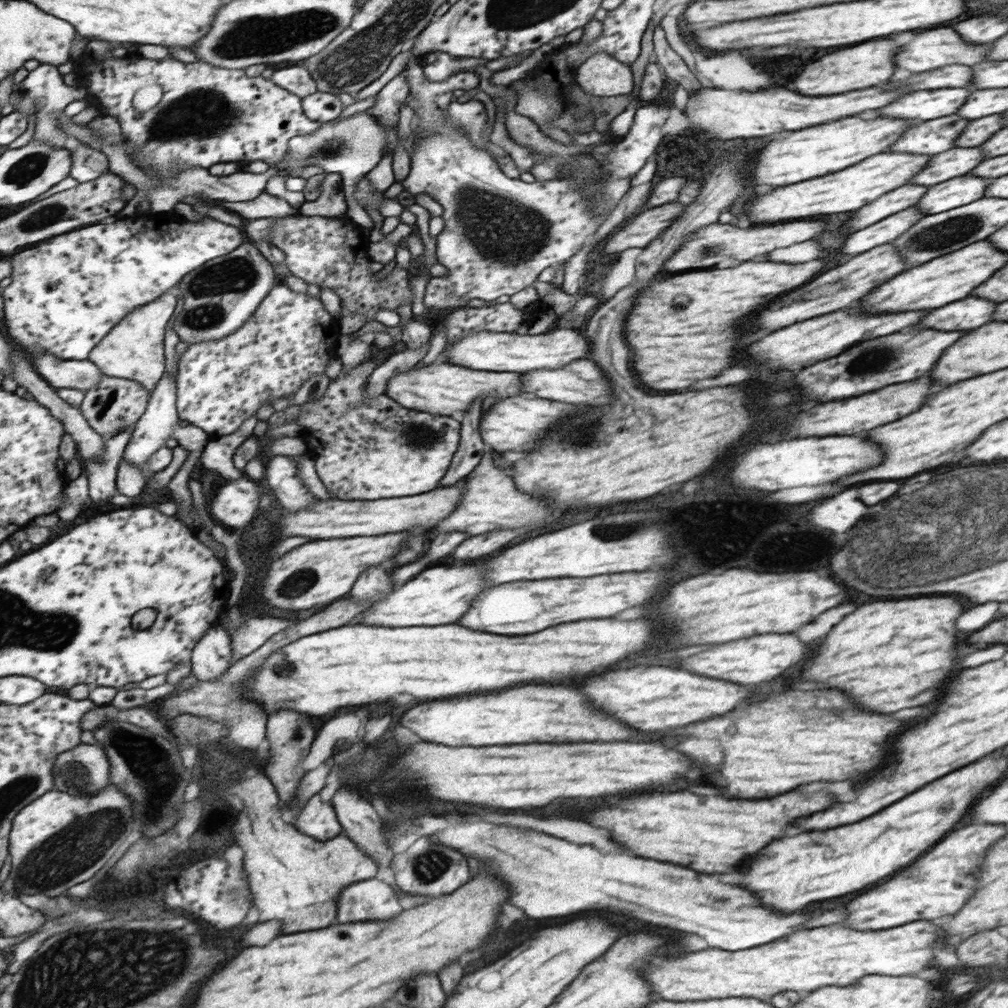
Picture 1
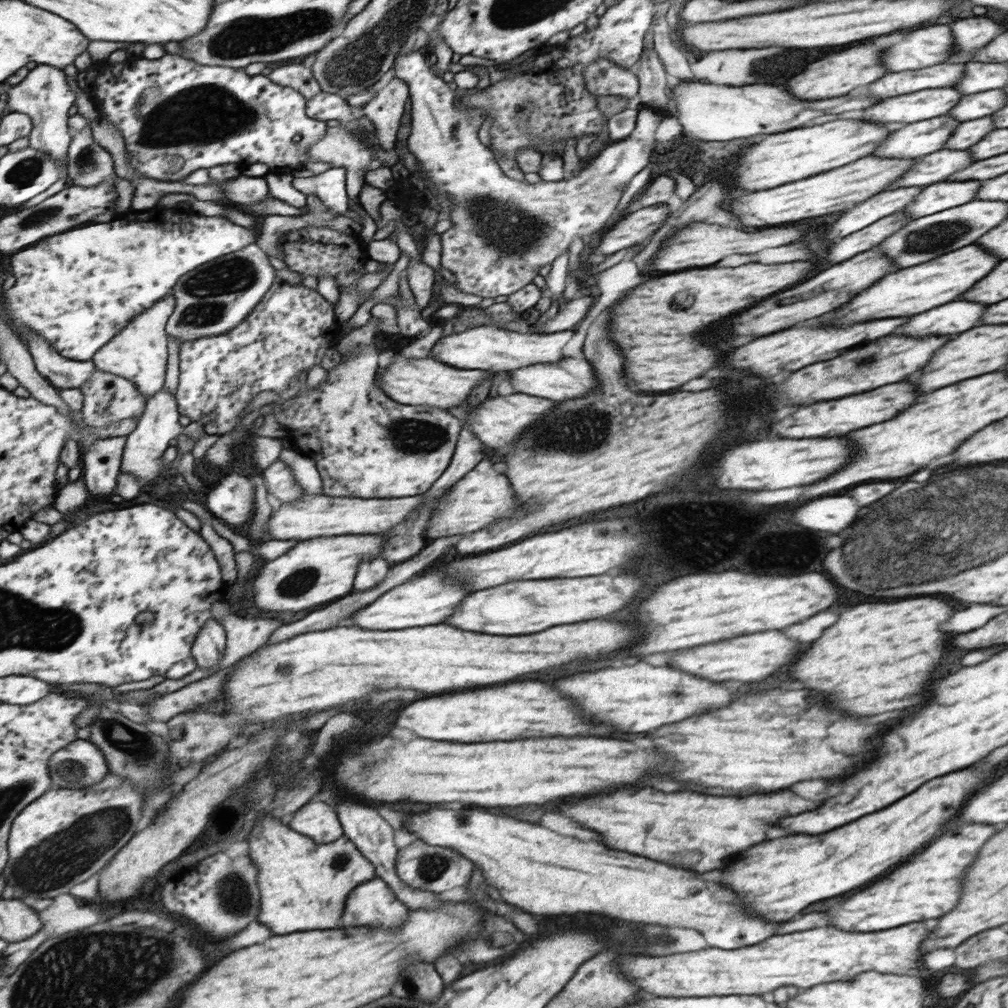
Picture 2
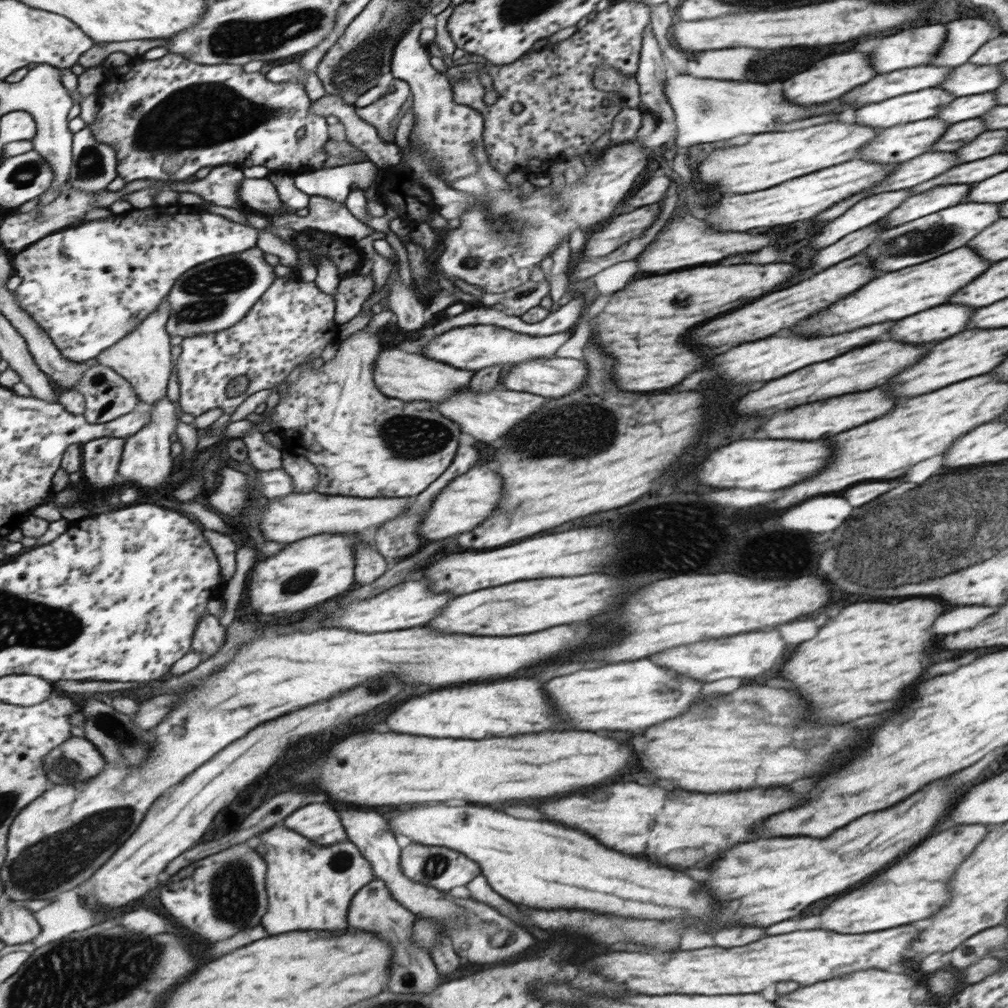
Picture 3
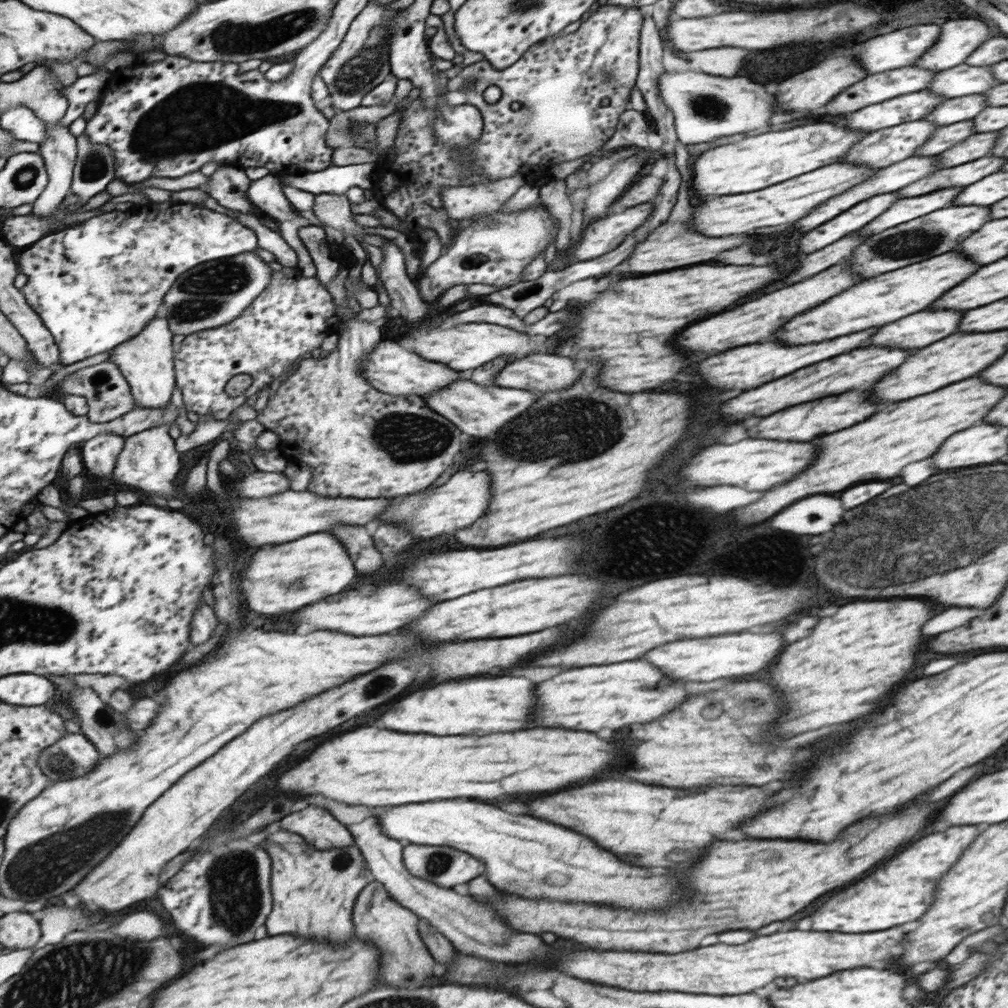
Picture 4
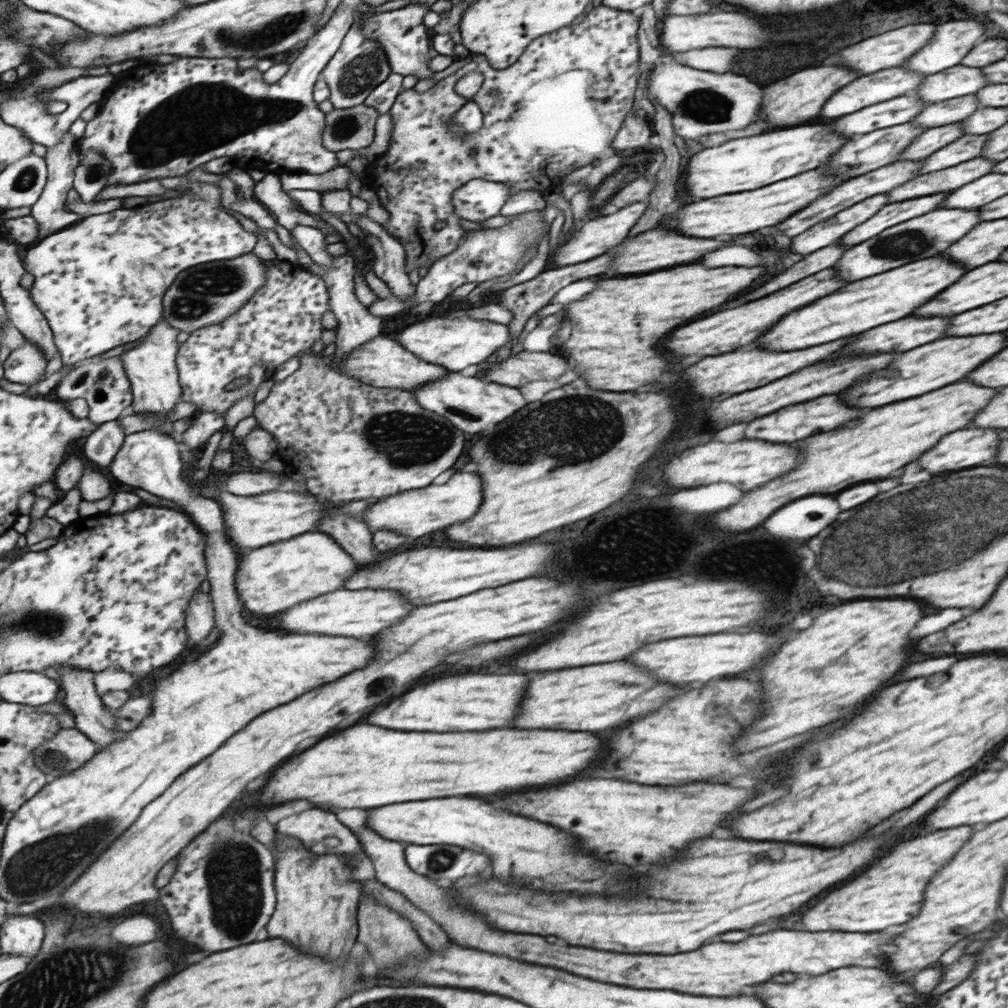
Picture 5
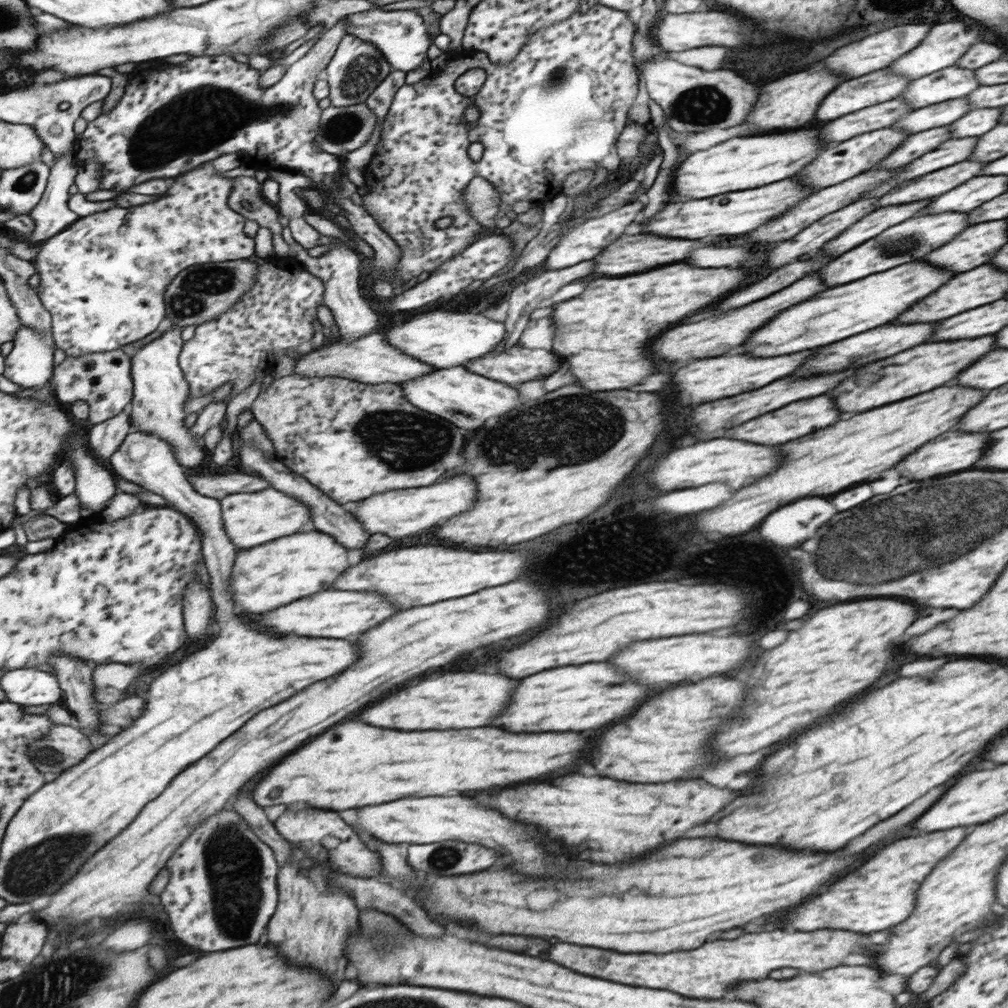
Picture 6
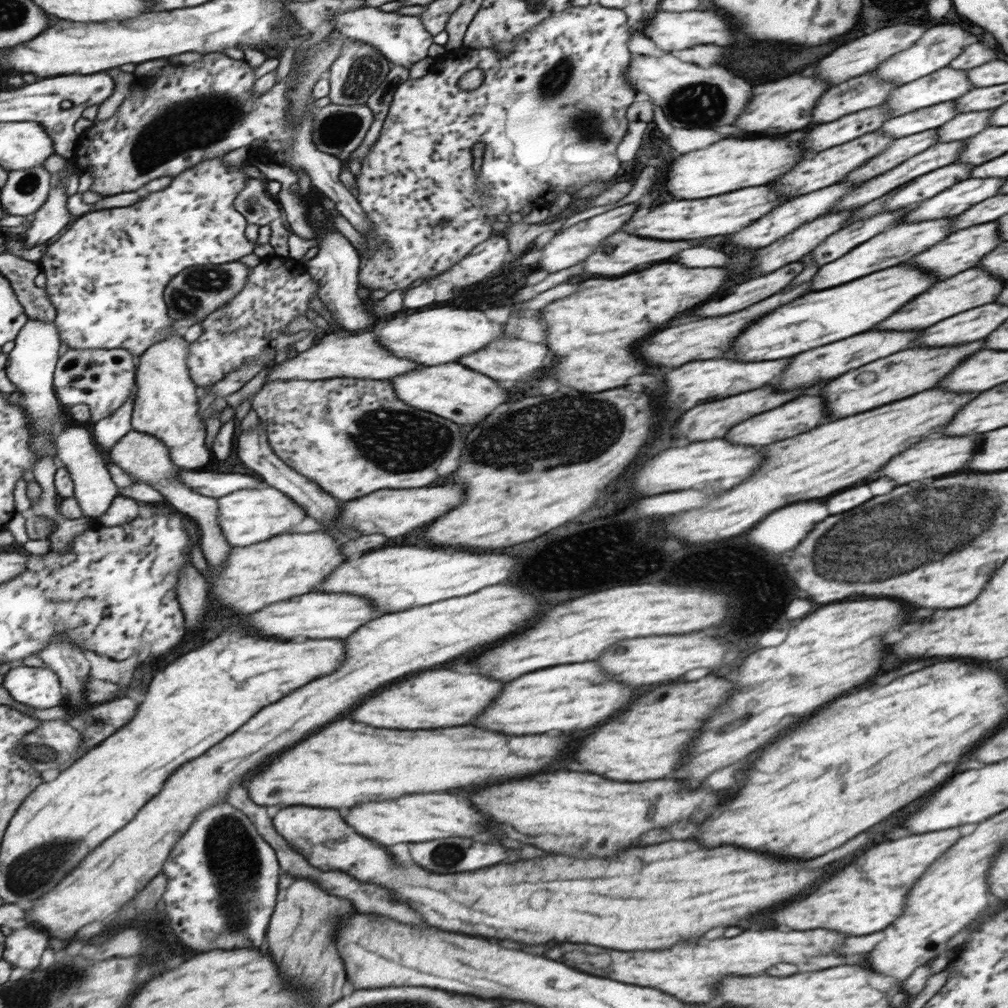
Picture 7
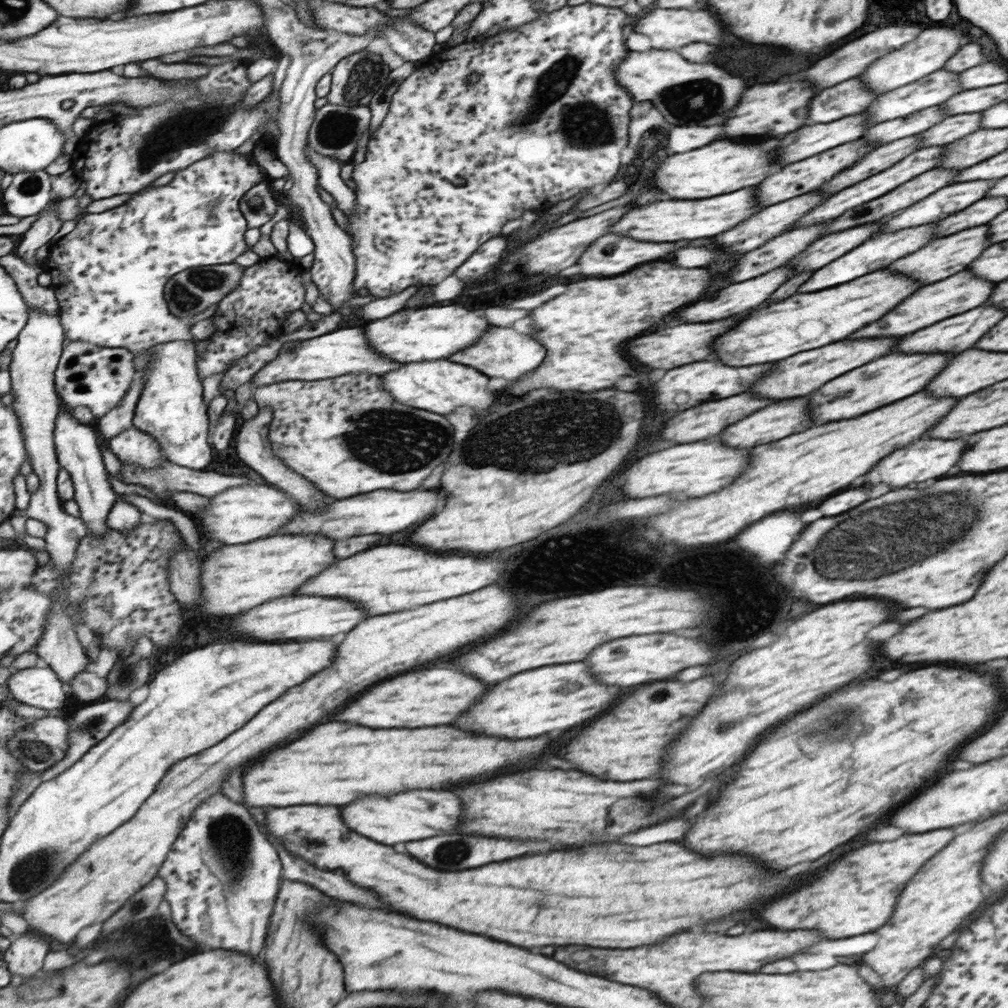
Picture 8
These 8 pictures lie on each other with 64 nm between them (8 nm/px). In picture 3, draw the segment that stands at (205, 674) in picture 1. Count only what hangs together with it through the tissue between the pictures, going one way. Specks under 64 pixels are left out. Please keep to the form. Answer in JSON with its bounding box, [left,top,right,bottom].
[193,615,226,660]

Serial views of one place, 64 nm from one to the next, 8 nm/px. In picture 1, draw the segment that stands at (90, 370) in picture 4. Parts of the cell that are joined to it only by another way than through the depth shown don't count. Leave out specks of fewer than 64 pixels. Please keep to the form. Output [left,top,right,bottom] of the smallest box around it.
[81,374,153,438]

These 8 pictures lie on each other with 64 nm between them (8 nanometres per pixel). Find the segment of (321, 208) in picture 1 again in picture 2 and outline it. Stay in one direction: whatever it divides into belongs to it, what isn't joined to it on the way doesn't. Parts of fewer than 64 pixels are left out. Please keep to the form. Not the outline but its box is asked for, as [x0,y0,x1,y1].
[294,167,349,215]

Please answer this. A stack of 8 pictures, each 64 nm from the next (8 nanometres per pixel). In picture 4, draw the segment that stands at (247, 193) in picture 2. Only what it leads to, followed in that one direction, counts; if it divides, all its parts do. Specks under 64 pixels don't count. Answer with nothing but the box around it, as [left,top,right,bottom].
[247,172,318,276]

